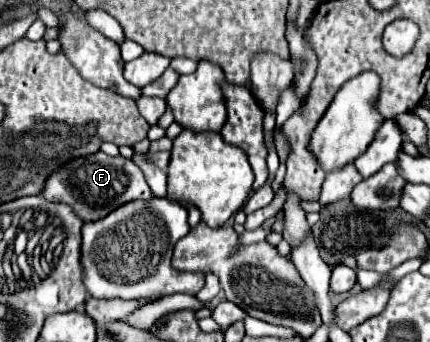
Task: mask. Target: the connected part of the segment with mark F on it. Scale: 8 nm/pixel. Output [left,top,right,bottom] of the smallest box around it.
[42,151,152,221]

